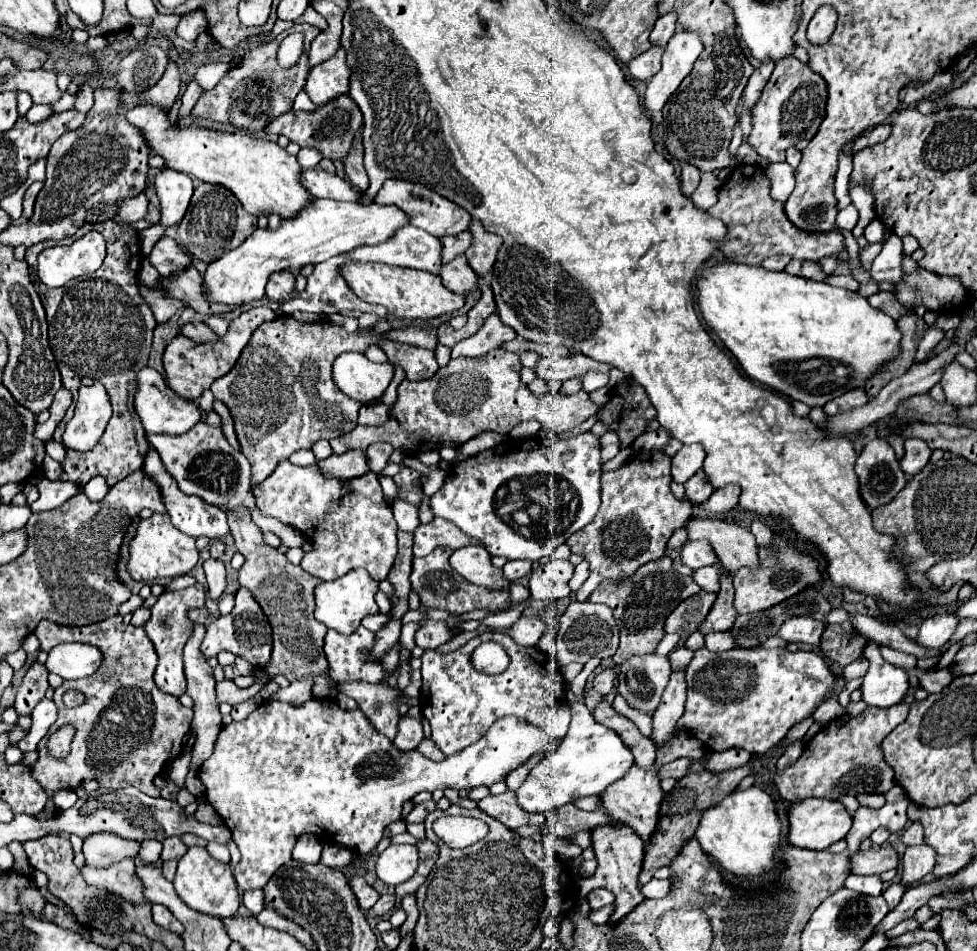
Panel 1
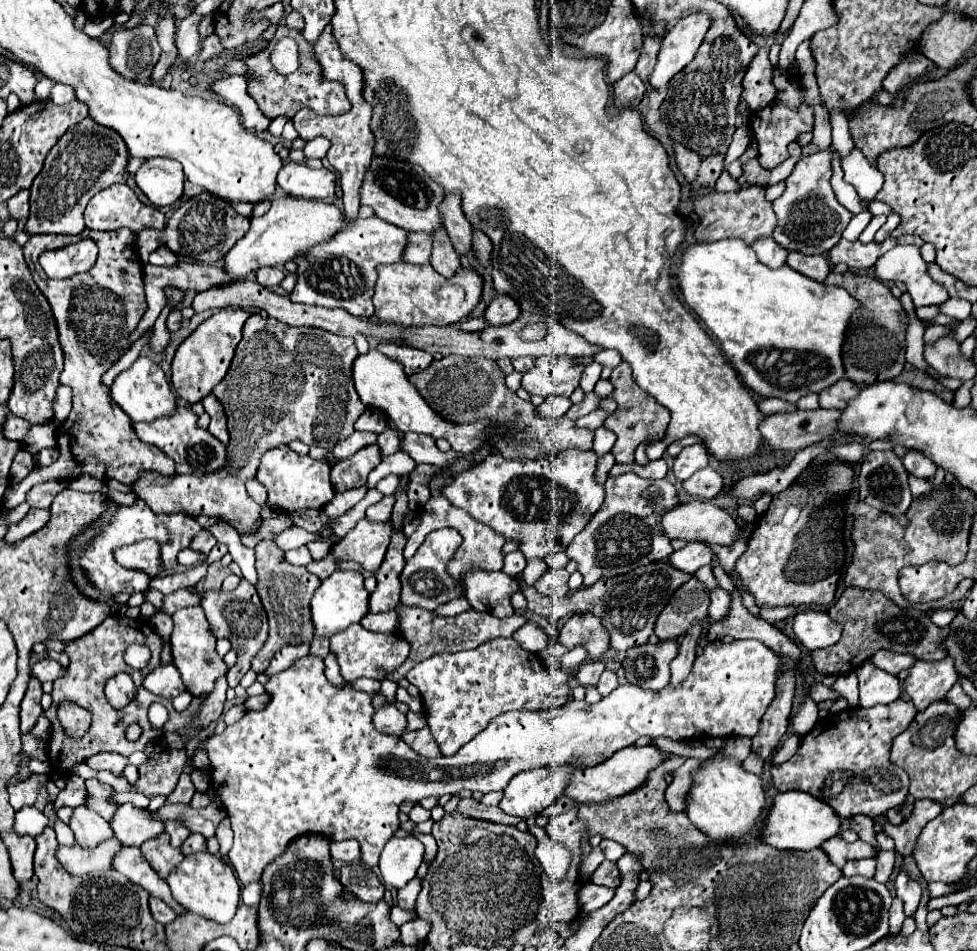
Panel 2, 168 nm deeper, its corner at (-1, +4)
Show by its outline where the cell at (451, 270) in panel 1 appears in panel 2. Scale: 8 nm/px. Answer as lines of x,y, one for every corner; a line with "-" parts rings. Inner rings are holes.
439,228
435,232
435,250
431,254
431,266
445,278
451,278
461,268
461,258
455,252
455,248
443,228

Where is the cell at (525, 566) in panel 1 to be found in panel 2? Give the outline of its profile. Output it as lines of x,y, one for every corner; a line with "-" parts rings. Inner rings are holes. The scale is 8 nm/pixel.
517,550
505,556
505,564
503,564
503,572
511,574
511,576
519,576
525,570
525,556

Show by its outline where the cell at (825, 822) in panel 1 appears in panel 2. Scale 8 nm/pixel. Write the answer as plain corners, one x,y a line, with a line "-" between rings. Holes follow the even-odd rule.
783,792
773,800
771,814
763,828
763,842
779,850
815,850
825,840
837,836
839,830
841,818
835,814
835,810
831,810
831,806
807,792

